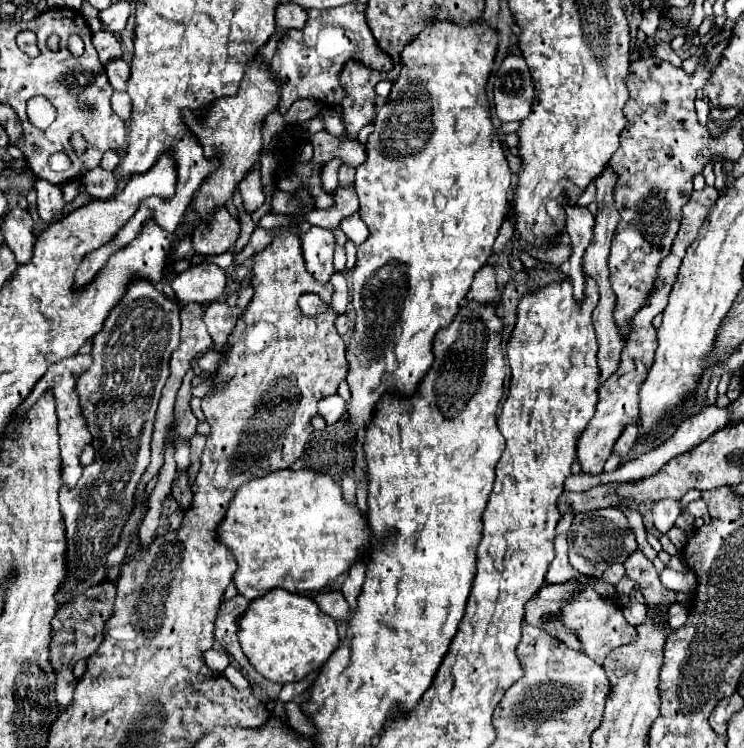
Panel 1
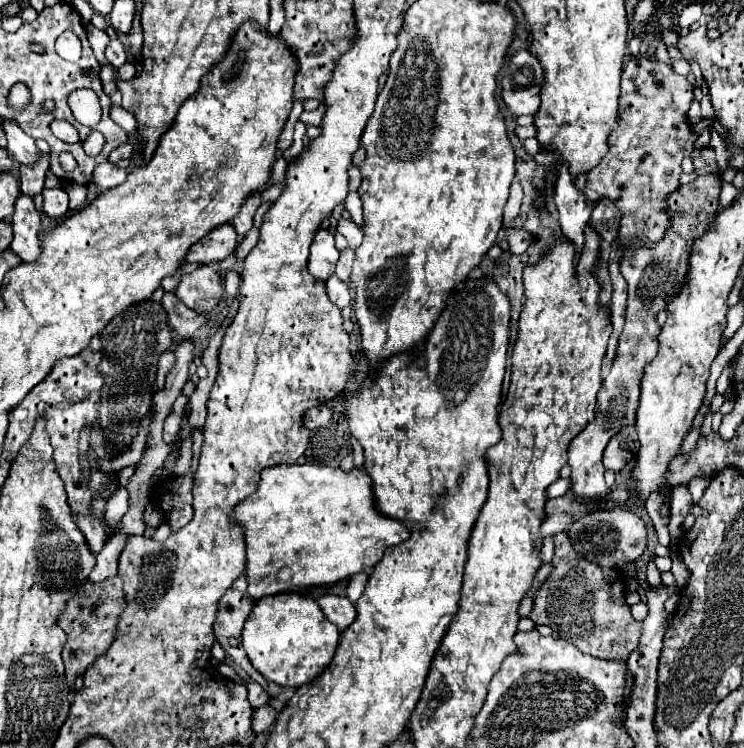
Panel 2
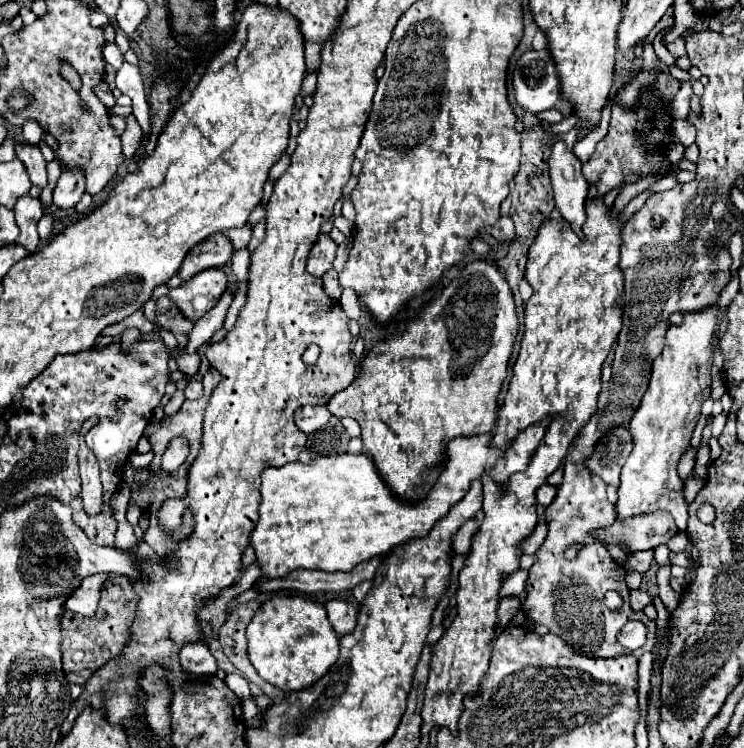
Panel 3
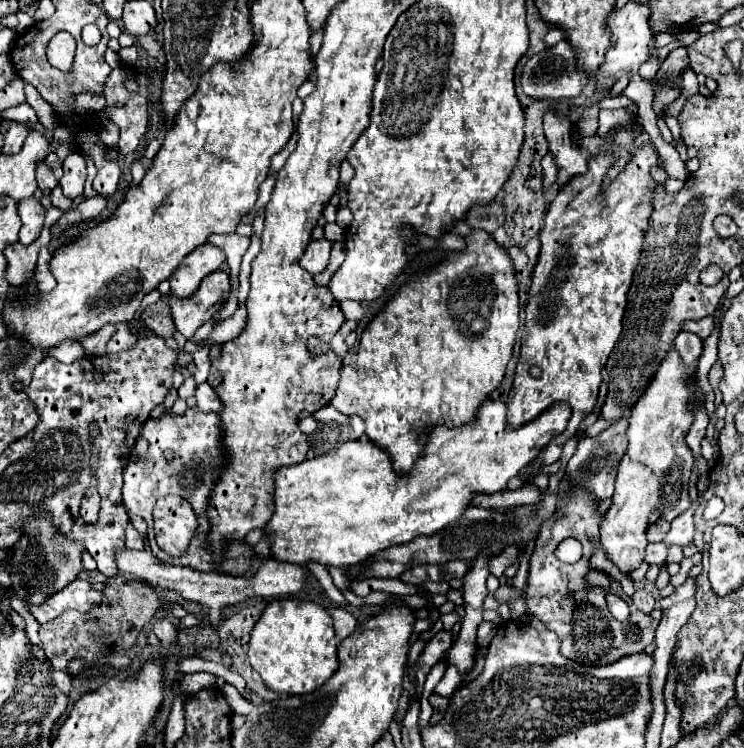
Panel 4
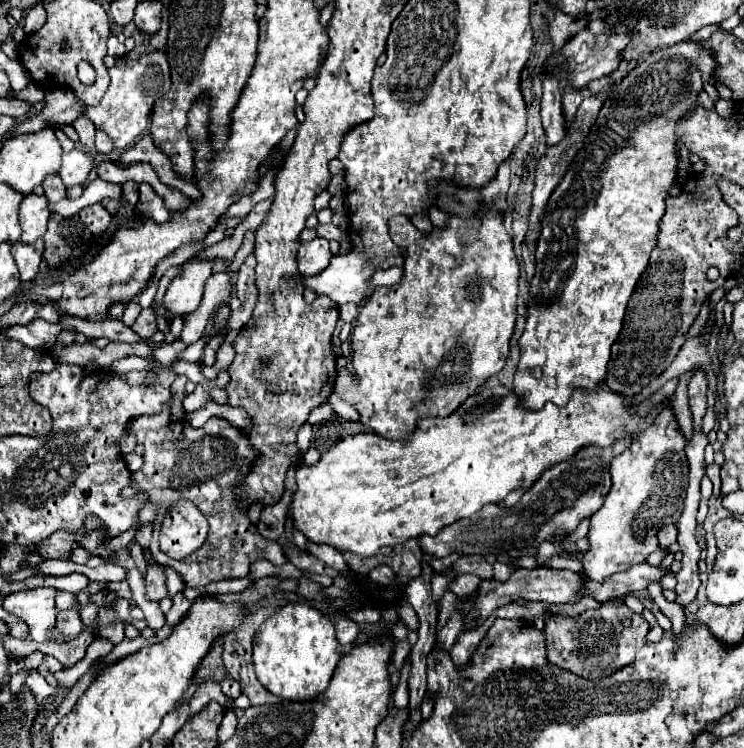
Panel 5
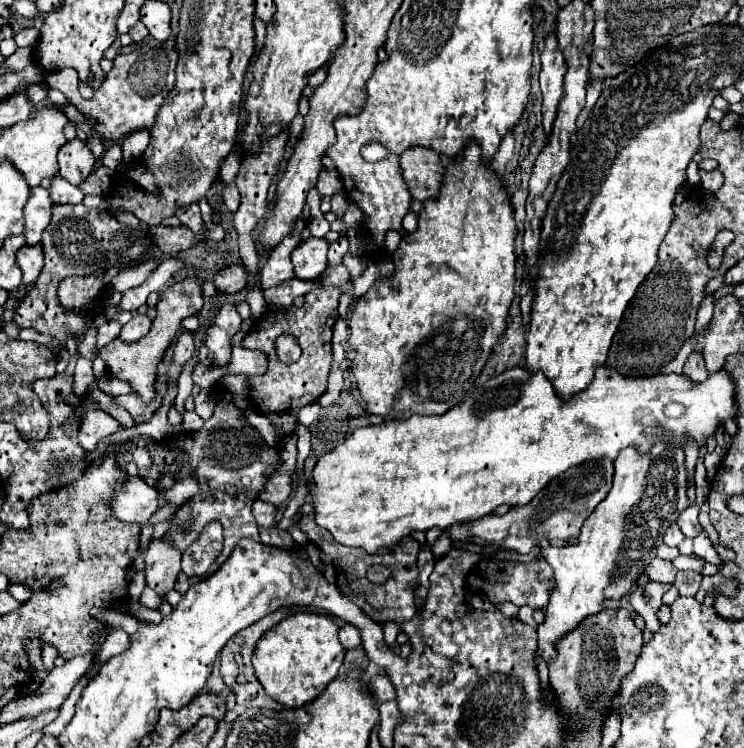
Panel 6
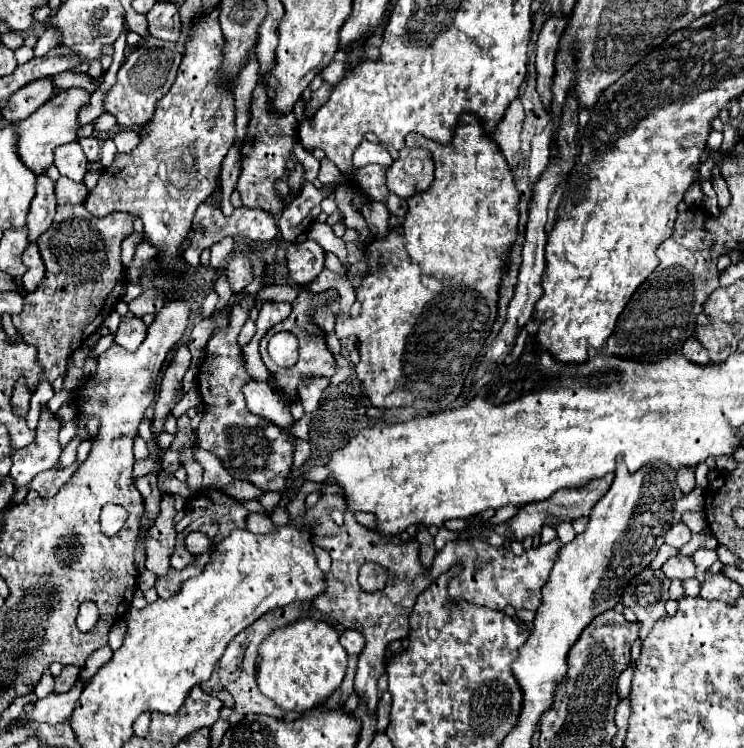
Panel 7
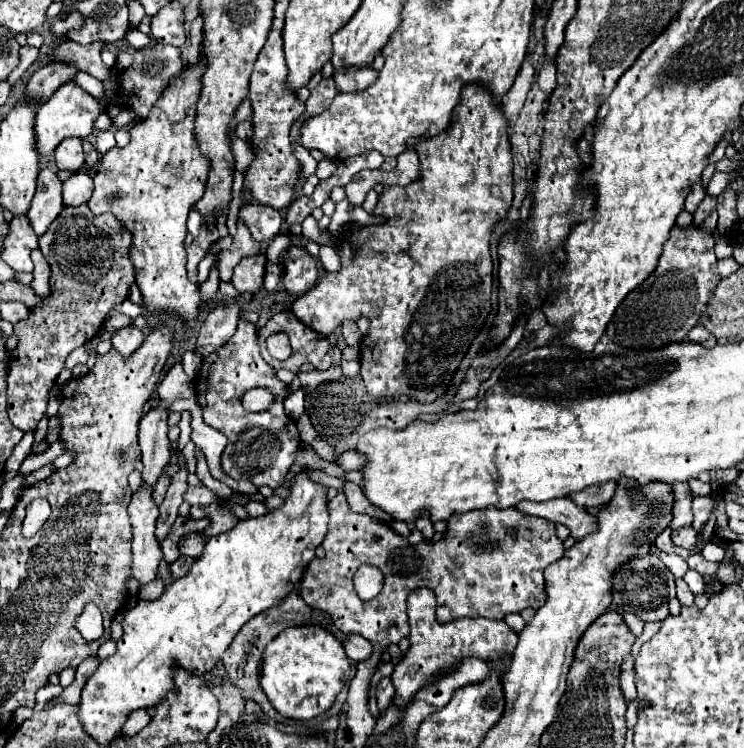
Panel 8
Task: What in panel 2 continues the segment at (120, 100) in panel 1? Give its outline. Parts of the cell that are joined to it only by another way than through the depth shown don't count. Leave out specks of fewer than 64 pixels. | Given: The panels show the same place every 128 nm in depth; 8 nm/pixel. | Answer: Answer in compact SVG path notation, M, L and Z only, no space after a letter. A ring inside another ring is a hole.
M112 106L110 116L112 116L112 120L114 120L118 126L122 126L128 134L134 134L134 132L136 132L136 118L134 118L132 112L124 110L122 106Z

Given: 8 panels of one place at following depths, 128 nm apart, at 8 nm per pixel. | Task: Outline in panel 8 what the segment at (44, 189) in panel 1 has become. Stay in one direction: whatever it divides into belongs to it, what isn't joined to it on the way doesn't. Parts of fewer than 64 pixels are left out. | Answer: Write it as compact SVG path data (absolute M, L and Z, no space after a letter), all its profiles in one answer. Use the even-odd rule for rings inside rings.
M68 138L64 140L56 152L56 166L58 170L68 170L68 172L80 172L84 168L84 152L82 152L82 142L80 138Z

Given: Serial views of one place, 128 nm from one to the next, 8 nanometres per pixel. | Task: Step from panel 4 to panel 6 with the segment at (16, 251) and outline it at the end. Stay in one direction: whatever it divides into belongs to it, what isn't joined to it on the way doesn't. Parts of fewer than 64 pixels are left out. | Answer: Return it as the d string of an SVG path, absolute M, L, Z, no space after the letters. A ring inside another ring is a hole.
M34 244L34 246L22 246L16 252L16 260L18 266L22 270L22 282L24 284L32 284L36 282L36 278L42 272L44 266L44 252L42 252L42 244Z

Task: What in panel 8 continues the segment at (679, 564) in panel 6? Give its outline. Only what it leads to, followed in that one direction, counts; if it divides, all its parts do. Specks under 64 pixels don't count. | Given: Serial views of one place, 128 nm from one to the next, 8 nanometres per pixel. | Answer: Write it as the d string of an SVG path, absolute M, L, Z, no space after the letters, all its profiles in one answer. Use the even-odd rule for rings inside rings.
M708 542L706 546L704 546L704 550L702 550L702 556L708 560L708 562L720 562L722 558L724 558L724 548L722 546L718 546L718 544L712 544L712 542Z

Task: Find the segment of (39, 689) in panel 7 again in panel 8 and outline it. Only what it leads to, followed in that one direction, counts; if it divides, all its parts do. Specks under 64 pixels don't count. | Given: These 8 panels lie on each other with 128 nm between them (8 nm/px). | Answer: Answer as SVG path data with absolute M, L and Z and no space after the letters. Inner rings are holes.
M46 684L46 686L44 686L42 690L38 690L38 694L36 694L36 698L38 698L38 700L36 700L36 708L40 710L40 708L42 708L42 706L52 698L52 696L56 696L56 694L62 692L62 690L64 690L64 688L60 686L60 684Z

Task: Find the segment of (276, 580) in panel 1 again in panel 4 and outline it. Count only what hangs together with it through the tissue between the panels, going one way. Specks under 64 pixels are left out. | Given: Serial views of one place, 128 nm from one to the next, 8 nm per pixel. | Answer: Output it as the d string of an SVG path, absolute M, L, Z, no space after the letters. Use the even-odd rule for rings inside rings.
M486 400L482 406L480 406L480 412L478 412L478 418L476 422L464 426L464 428L436 428L432 434L430 434L430 442L426 444L424 452L426 456L422 456L410 476L406 478L404 476L398 476L394 470L392 470L392 460L388 458L388 454L384 454L376 444L372 444L370 440L354 440L354 442L346 442L342 444L336 452L330 452L330 454L324 454L324 456L316 456L312 460L304 460L300 464L292 464L292 466L284 466L280 468L276 474L274 474L274 514L270 518L270 522L264 526L264 534L270 538L270 550L272 550L272 556L280 562L290 562L290 564L306 564L306 562L318 562L322 566L334 566L334 568L348 568L348 566L356 566L356 564L362 564L364 560L368 560L368 556L376 554L376 552L382 552L384 548L390 548L394 544L404 544L404 542L410 542L414 540L416 536L432 536L434 532L438 532L440 528L444 528L446 524L450 524L452 520L460 518L462 512L470 506L470 498L472 498L472 492L500 492L500 490L506 490L506 482L516 476L524 466L528 466L538 454L540 454L540 448L544 448L544 444L548 444L548 440L552 440L552 436L558 436L566 430L568 426L568 418L570 418L570 408L568 404L554 404L552 408L548 408L548 412L542 412L536 420L524 424L524 428L518 428L518 430L508 430L506 432L506 406L498 400Z

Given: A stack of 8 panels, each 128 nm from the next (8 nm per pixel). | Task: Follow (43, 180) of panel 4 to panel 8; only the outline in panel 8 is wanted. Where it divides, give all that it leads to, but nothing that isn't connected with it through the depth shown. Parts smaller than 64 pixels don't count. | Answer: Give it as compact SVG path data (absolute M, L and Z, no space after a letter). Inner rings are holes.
M76 172L72 174L64 184L62 184L62 198L66 206L80 206L86 204L92 196L92 178L86 172Z

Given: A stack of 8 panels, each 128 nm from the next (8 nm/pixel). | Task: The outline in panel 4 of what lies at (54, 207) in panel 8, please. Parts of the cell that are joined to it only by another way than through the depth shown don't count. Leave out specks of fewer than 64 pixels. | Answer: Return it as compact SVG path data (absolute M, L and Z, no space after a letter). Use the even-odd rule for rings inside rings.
M26 198L26 200L20 200L18 202L18 216L22 220L22 228L20 228L20 242L24 246L32 244L40 232L42 232L42 226L44 226L44 216L46 216L46 210L42 208L40 200L36 198Z

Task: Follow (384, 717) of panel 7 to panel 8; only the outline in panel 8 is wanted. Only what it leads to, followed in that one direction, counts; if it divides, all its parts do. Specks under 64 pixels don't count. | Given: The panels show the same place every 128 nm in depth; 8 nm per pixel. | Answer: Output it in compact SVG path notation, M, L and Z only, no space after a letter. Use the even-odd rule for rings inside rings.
M388 678L380 680L378 688L376 688L376 702L378 702L378 714L382 714L388 704L392 704L392 698L394 698L394 688L392 688L392 682Z

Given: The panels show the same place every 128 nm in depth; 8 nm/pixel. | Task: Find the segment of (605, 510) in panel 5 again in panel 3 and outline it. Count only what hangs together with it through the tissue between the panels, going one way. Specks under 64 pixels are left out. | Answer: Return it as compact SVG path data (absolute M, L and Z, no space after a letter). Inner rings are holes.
M718 304L706 306L704 310L698 310L698 312L686 312L682 316L684 316L684 322L680 326L668 328L664 336L666 338L664 350L658 358L652 360L652 376L650 376L648 390L642 396L642 402L628 428L634 436L634 450L628 456L622 468L622 474L620 474L616 512L618 512L618 518L622 520L630 516L638 516L638 514L652 514L658 510L668 510L670 514L686 514L688 518L688 508L686 508L686 500L682 494L684 484L678 478L676 466L678 466L682 452L690 444L692 432L700 418L702 402L710 398L710 368L712 368L712 356L714 356L712 338L714 338L714 328L718 320Z

